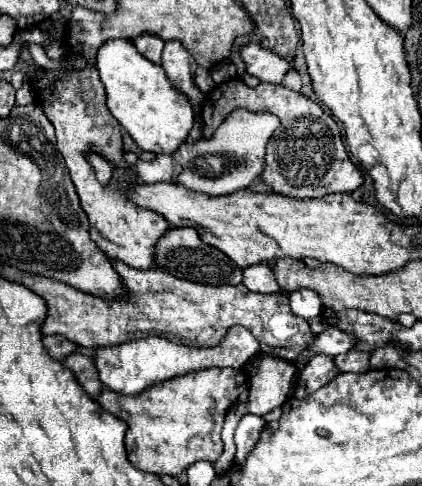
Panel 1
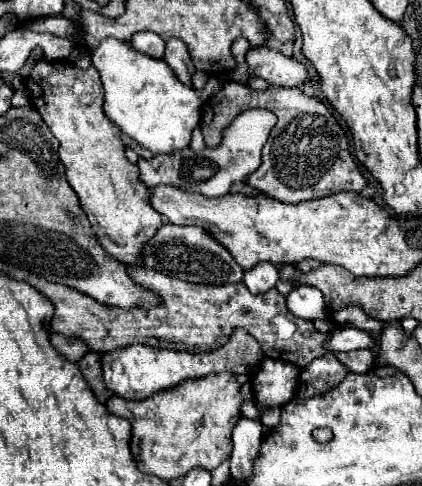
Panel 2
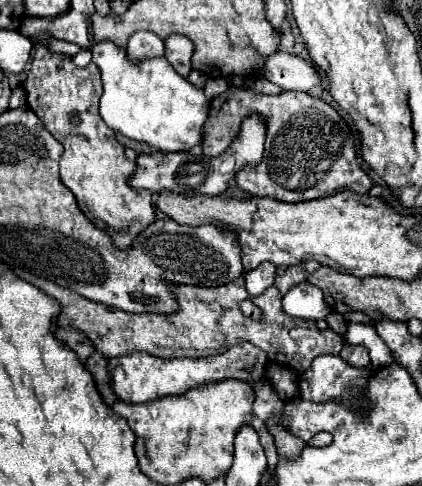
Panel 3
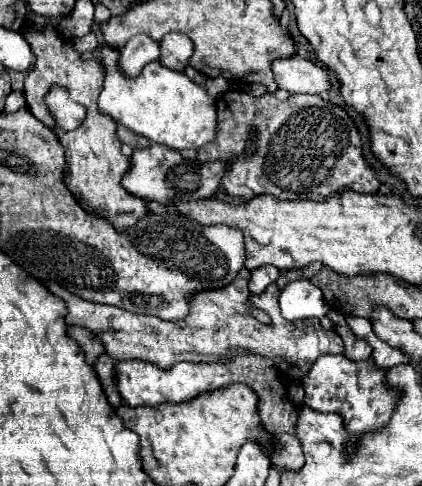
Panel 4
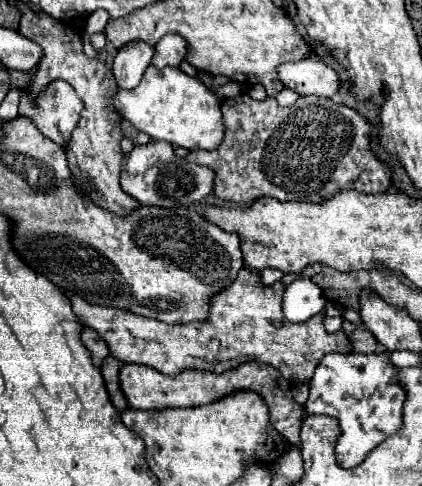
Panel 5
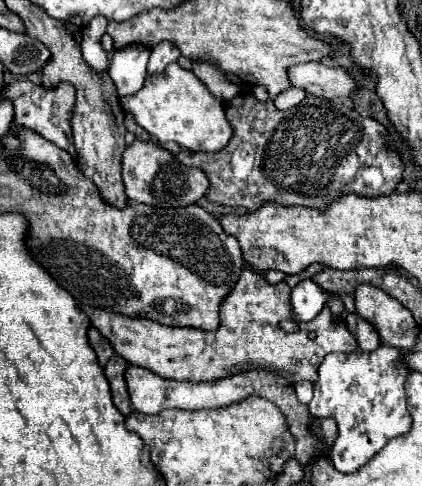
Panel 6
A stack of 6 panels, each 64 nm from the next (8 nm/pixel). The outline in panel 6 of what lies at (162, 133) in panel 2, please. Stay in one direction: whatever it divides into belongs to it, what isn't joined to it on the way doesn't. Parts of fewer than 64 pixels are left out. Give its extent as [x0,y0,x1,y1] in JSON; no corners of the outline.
[120,64,232,152]

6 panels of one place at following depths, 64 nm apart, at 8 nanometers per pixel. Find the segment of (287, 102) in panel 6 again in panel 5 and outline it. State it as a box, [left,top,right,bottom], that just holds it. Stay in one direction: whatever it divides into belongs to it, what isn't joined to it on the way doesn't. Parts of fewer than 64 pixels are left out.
[276,88,300,106]

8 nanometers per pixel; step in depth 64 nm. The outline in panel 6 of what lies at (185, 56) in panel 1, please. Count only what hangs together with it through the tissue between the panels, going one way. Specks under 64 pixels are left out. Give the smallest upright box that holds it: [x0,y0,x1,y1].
[148,42,180,74]

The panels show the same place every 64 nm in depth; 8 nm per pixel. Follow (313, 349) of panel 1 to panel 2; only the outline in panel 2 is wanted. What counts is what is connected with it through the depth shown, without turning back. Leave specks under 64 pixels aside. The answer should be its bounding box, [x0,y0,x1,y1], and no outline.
[326,326,380,356]

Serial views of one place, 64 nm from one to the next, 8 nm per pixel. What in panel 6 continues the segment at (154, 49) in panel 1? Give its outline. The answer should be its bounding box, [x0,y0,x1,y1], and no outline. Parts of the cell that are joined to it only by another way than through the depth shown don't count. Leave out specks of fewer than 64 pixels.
[108,44,148,98]

